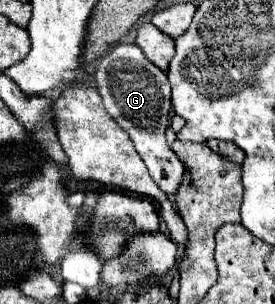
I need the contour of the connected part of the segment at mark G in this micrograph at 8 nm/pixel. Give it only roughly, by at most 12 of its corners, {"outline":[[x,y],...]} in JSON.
{"outline":[[115,43],[93,79],[163,193],[183,165],[165,131],[171,85],[135,43]]}

